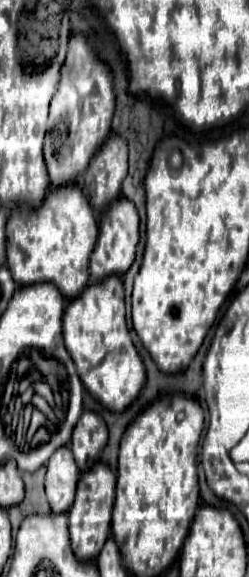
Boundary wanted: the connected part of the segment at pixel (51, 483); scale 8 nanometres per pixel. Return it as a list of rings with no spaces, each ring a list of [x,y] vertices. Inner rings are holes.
[[[59,448],[49,464],[47,464],[47,476],[45,476],[45,492],[53,514],[69,512],[73,500],[75,500],[75,488],[79,482],[79,470],[71,456],[69,448]]]

